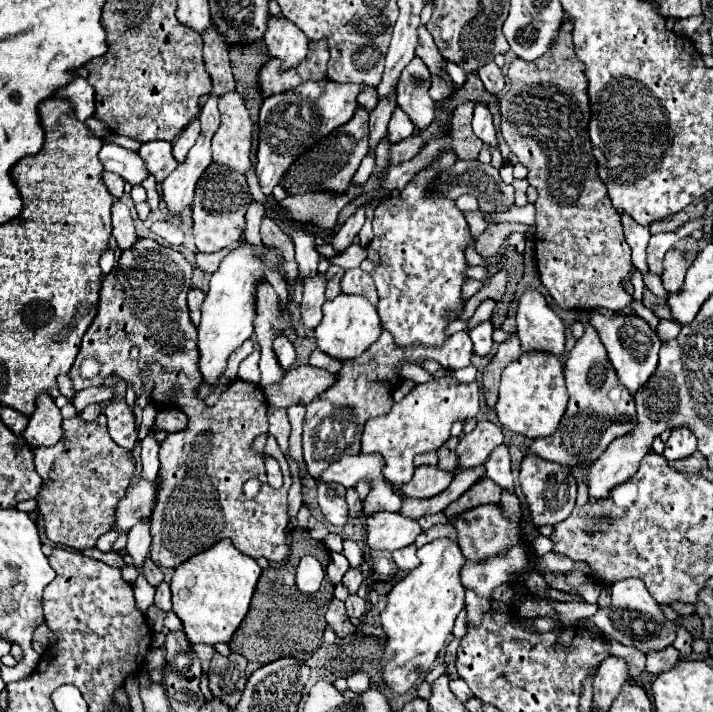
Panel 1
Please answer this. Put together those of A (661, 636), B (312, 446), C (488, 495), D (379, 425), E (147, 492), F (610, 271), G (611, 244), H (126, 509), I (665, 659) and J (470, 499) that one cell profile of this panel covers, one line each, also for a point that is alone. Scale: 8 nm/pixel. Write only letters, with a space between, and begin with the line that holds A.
A
B
C J
D
E H
F G
I

